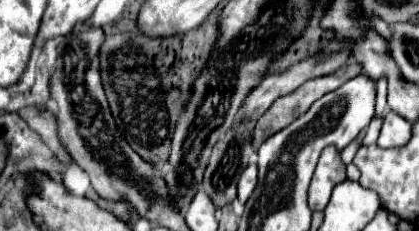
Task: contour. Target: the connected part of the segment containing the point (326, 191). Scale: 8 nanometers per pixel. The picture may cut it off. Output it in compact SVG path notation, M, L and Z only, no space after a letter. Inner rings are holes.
M326 147L326 151L322 151L316 171L312 175L312 183L310 183L310 191L308 191L310 209L324 211L334 185L338 185L344 179L346 179L346 165L340 161L340 153L334 151L334 147Z

